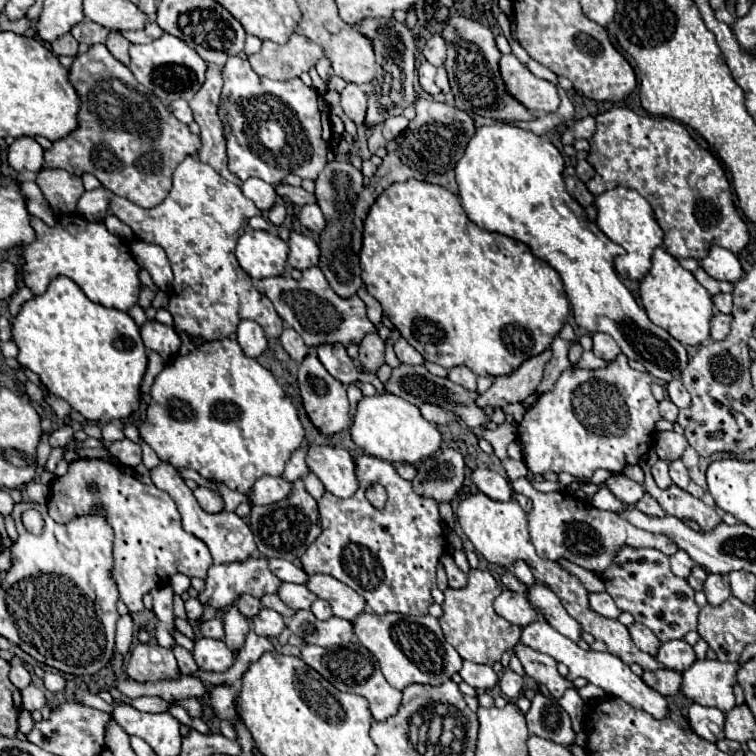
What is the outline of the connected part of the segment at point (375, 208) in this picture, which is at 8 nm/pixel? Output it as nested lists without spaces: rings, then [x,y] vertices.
[[[415,178],[407,182],[395,182],[383,194],[375,200],[371,206],[367,218],[365,218],[365,228],[363,228],[363,246],[359,252],[359,264],[361,264],[361,278],[367,288],[367,292],[379,300],[383,306],[383,314],[393,322],[393,326],[401,332],[401,336],[427,360],[435,362],[443,368],[455,368],[455,366],[467,366],[471,368],[477,376],[505,376],[511,374],[515,368],[519,368],[525,360],[531,356],[541,354],[545,348],[551,346],[553,338],[559,334],[567,314],[569,314],[569,300],[563,288],[563,282],[559,274],[543,260],[535,258],[529,248],[513,238],[507,238],[497,232],[487,232],[481,230],[475,222],[469,220],[467,212],[459,204],[459,198],[451,192],[447,192],[441,186],[429,184],[429,182],[419,182]]]

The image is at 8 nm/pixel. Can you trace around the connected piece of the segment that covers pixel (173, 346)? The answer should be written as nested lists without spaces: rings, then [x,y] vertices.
[[[147,320],[141,326],[141,336],[143,336],[145,346],[159,352],[165,362],[175,358],[177,352],[181,350],[181,344],[183,344],[179,334],[173,330],[173,326],[161,324],[159,320]]]

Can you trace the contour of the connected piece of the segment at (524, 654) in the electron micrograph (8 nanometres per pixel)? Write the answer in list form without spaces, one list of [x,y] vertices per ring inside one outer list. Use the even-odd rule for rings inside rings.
[[[517,642],[515,648],[513,648],[513,652],[521,660],[521,666],[525,668],[525,672],[533,680],[545,684],[547,690],[553,694],[553,698],[559,700],[563,696],[563,692],[573,686],[569,680],[565,680],[563,676],[559,676],[557,662],[551,656],[547,656],[543,652],[537,652],[537,650],[525,646],[523,642]]]

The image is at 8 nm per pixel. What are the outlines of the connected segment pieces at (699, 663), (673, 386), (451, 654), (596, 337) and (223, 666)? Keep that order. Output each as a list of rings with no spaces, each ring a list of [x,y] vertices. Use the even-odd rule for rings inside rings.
[[[695,660],[683,672],[681,692],[691,702],[701,706],[713,706],[727,712],[735,706],[733,684],[739,664],[719,660]]]
[[[671,380],[667,384],[667,394],[671,398],[671,402],[677,406],[677,408],[687,408],[691,404],[691,398],[687,394],[687,390],[683,388],[681,380]]]
[[[363,612],[353,620],[353,632],[361,646],[365,646],[379,660],[381,672],[387,682],[399,690],[409,684],[431,684],[449,680],[455,672],[461,670],[461,658],[457,650],[443,638],[439,620],[425,616],[407,616],[399,612],[387,612],[383,616]]]
[[[597,332],[591,336],[593,338],[593,354],[603,358],[603,360],[615,360],[617,354],[621,352],[617,342],[609,336],[609,334],[603,334],[603,332]]]
[[[211,638],[195,640],[193,658],[201,670],[209,670],[209,672],[225,672],[235,662],[235,654],[231,654],[231,650],[227,650],[225,642],[211,640]]]

